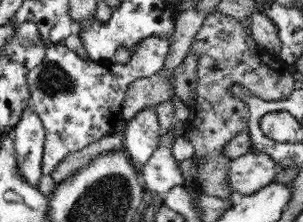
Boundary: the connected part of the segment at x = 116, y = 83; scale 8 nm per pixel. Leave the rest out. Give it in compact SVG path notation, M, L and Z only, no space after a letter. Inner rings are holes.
M144 38L130 52L130 60L126 64L112 63L110 60L94 61L82 57L62 43L48 45L42 62L27 74L31 106L40 117L46 135L43 174L52 174L69 154L118 130L124 120L121 108L128 85L136 79L160 72L171 43L172 38Z

